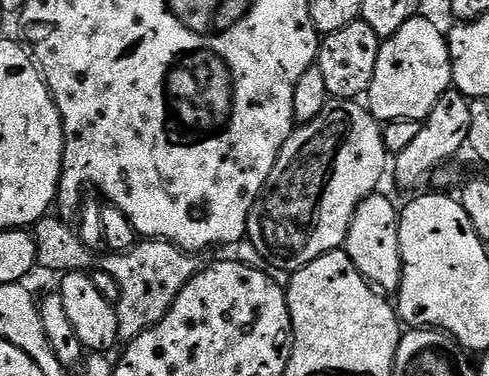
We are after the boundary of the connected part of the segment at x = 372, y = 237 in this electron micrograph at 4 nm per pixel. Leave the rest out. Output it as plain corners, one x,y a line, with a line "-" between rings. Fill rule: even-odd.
382,194
366,196
353,214
345,251
353,266
357,266
357,270
367,279
368,284
387,294
398,293
403,277
403,259
399,245
397,204
395,208
394,202

